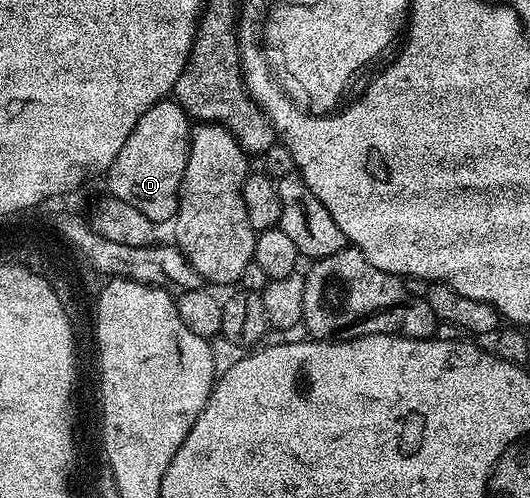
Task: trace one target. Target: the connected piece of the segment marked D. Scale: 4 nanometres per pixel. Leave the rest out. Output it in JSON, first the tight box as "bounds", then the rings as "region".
{"bounds":[107,98,191,225],"region":[[[173,98],[161,99],[128,133],[116,161],[107,169],[107,192],[113,198],[140,209],[157,225],[166,219],[173,220],[178,214],[178,190],[182,184],[182,174],[190,152],[191,120],[180,109]]]}

